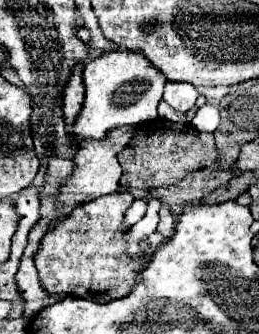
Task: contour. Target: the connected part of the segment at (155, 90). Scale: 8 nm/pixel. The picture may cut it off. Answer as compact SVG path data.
M113 51L103 53L85 65L85 101L79 117L71 125L69 133L75 143L83 139L105 139L107 133L123 125L139 125L157 119L157 105L163 97L165 75L157 71L145 55L139 51Z

